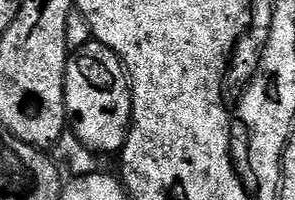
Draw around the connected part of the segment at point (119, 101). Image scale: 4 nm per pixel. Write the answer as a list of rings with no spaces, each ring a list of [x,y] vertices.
[[[90,40],[70,53],[65,69],[65,112],[72,132],[98,155],[116,155],[125,147],[125,138],[129,135],[129,127],[133,120],[133,92],[129,88],[129,75],[125,72],[120,56],[111,52],[111,48],[107,48],[102,42]]]

